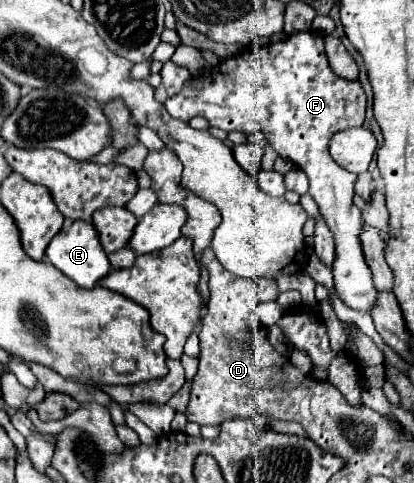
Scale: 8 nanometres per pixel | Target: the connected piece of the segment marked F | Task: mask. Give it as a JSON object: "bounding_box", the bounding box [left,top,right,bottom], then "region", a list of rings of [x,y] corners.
{"bounding_box":[165,31,379,313],"region":[[[313,31],[297,33],[297,35],[289,35],[287,39],[279,43],[249,49],[235,57],[229,57],[221,61],[217,67],[213,67],[199,85],[185,83],[181,93],[165,101],[165,107],[175,119],[181,119],[181,121],[189,121],[195,115],[201,115],[209,121],[211,127],[219,127],[223,131],[243,131],[245,135],[261,131],[281,157],[293,161],[299,169],[303,169],[303,173],[309,177],[309,183],[311,183],[309,195],[319,205],[319,213],[323,215],[325,223],[335,235],[335,261],[333,261],[335,291],[347,307],[355,311],[367,311],[367,313],[373,311],[373,305],[377,303],[379,293],[373,285],[373,275],[369,273],[369,265],[365,261],[361,239],[359,239],[359,233],[363,229],[363,217],[361,217],[361,211],[353,203],[357,177],[355,173],[341,169],[329,155],[329,141],[333,133],[343,131],[347,127],[363,125],[365,93],[359,81],[345,81],[331,71],[327,55],[323,51],[321,35]]]}

